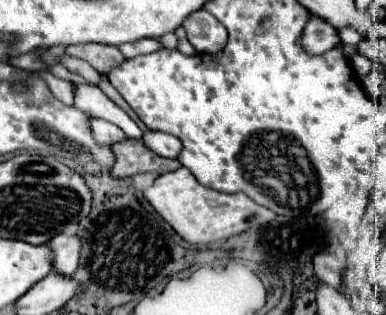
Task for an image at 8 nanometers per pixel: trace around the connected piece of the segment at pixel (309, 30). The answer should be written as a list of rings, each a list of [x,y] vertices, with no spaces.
[[[311,19],[301,33],[299,45],[309,55],[321,55],[321,53],[327,53],[329,49],[333,49],[337,43],[339,43],[337,29],[333,29],[331,25],[327,25],[321,19]]]

